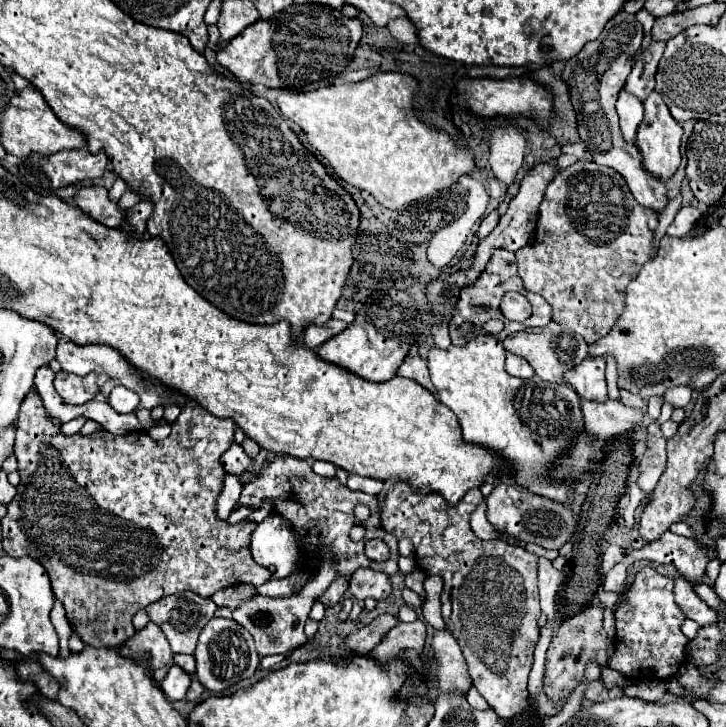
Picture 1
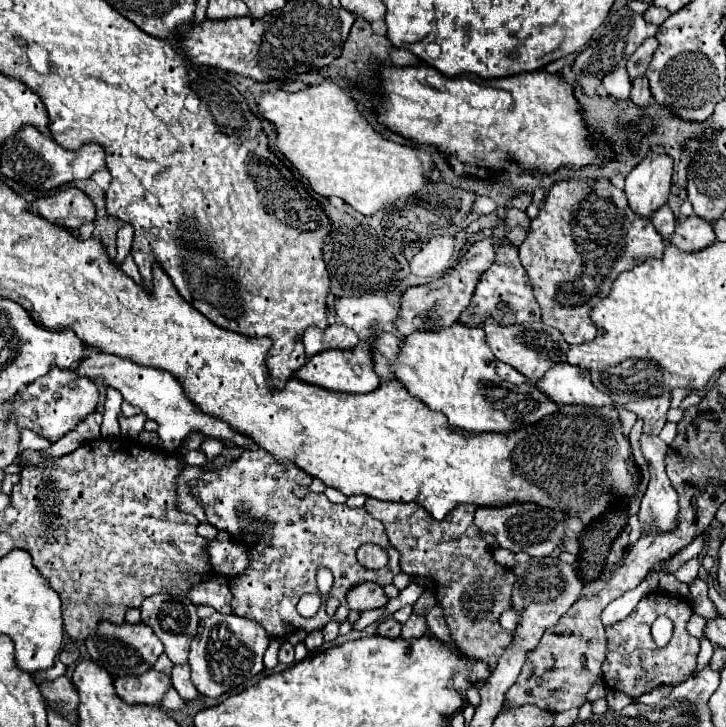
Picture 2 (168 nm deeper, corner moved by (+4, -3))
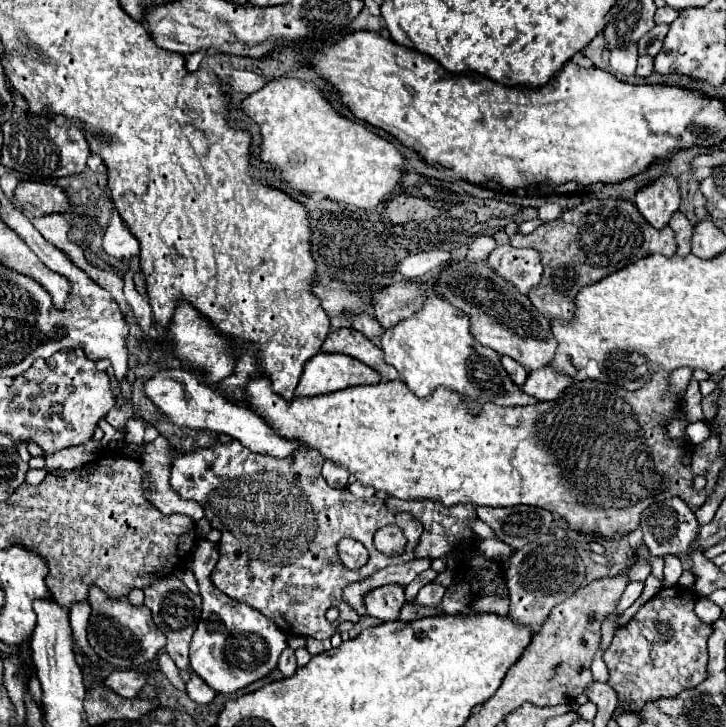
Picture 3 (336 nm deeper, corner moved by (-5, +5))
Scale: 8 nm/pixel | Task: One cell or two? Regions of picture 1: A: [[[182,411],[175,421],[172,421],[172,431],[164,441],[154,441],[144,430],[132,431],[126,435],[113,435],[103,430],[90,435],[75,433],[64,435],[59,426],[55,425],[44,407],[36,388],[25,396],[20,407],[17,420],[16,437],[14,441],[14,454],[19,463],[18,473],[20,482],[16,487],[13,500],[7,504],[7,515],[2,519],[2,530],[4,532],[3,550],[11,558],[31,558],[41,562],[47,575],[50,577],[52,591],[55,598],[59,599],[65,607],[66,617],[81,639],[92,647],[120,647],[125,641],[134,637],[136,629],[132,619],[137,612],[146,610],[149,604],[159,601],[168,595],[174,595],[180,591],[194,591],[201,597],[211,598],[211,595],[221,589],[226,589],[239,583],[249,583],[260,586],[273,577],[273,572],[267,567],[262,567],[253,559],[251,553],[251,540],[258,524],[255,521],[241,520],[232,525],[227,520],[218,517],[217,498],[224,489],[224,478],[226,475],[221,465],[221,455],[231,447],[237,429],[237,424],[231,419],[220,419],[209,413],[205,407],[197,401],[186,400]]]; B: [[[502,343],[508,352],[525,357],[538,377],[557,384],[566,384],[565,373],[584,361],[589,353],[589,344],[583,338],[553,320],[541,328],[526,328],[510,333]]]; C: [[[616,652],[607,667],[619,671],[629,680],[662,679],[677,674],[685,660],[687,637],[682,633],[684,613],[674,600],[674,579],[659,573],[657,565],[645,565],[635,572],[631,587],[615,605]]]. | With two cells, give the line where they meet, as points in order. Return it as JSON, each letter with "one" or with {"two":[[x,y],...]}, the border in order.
{"A":"one","B":"one","C":"one"}

